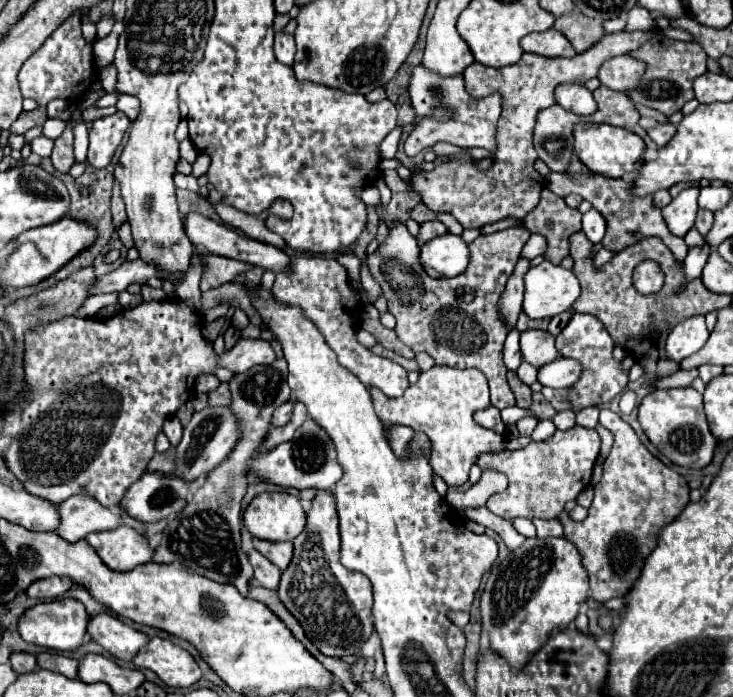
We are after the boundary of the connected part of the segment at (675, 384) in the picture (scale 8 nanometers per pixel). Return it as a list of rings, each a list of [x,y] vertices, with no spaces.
[[[697,369],[690,370],[678,370],[676,374],[668,376],[663,379],[657,379],[654,385],[657,389],[668,389],[668,388],[678,388],[678,387],[688,387],[691,386],[693,380],[698,377]]]

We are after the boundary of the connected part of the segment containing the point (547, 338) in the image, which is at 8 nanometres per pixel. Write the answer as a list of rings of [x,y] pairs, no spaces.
[[[526,330],[520,336],[520,350],[528,364],[542,368],[548,362],[558,358],[558,350],[554,346],[554,336],[544,330]]]

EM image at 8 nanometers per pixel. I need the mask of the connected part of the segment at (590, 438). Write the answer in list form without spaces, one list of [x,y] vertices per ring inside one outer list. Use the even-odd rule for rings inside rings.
[[[574,426],[570,430],[556,430],[550,440],[530,442],[520,450],[504,450],[500,454],[486,452],[476,458],[480,470],[496,470],[508,478],[504,492],[492,494],[486,508],[506,520],[514,518],[542,518],[554,520],[564,512],[564,504],[576,500],[578,494],[590,484],[592,470],[600,452],[600,436],[596,430]]]

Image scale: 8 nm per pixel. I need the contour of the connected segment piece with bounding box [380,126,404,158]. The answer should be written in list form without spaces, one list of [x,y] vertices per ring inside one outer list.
[[[398,126],[382,144],[380,144],[380,156],[382,158],[394,158],[398,152],[398,144],[400,144],[400,136],[402,136],[402,126]]]

